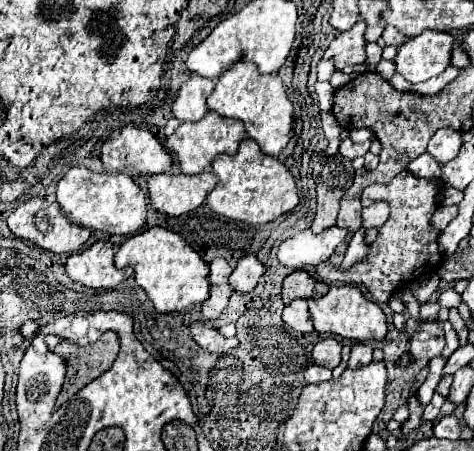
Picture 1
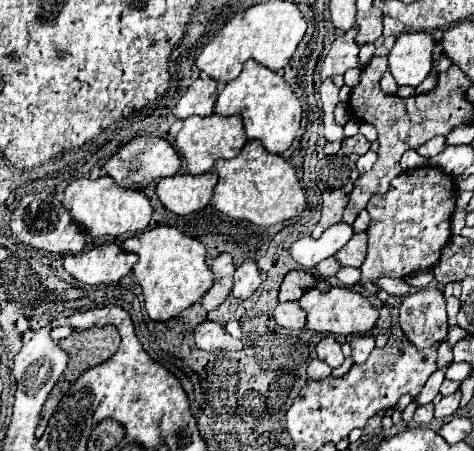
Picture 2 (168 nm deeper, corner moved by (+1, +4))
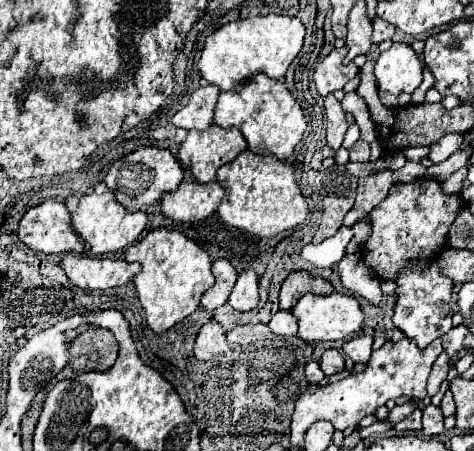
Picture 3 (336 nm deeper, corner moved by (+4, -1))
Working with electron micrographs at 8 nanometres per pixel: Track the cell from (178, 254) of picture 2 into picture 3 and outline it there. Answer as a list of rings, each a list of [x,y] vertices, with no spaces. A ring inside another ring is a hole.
[[[152,230],[144,240],[128,246],[124,260],[140,262],[142,270],[134,278],[140,304],[144,306],[148,326],[160,334],[174,324],[190,316],[198,306],[202,294],[214,284],[214,274],[210,270],[210,258],[204,248],[194,240],[186,238],[174,230]]]

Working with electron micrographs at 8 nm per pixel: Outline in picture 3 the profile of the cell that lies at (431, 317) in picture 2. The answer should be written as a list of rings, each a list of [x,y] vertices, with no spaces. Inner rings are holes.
[[[410,260],[400,268],[400,274],[396,278],[396,306],[394,306],[394,326],[400,328],[410,340],[418,344],[418,348],[426,348],[432,340],[442,338],[452,326],[452,310],[450,310],[450,296],[452,296],[452,280],[444,274],[440,274],[440,268],[434,262],[428,260]]]

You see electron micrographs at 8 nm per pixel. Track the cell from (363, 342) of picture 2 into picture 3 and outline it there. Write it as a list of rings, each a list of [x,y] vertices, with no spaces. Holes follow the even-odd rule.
[[[370,334],[354,336],[352,340],[348,340],[348,342],[342,346],[342,350],[344,350],[344,354],[350,356],[354,362],[368,362],[370,352],[372,352],[372,336],[370,336]]]

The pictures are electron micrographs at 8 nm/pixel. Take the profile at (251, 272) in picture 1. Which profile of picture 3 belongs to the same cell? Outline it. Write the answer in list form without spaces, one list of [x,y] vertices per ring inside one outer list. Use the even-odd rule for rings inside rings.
[[[246,270],[238,276],[238,282],[228,298],[228,304],[238,312],[248,312],[256,308],[258,296],[258,274],[254,270]]]

